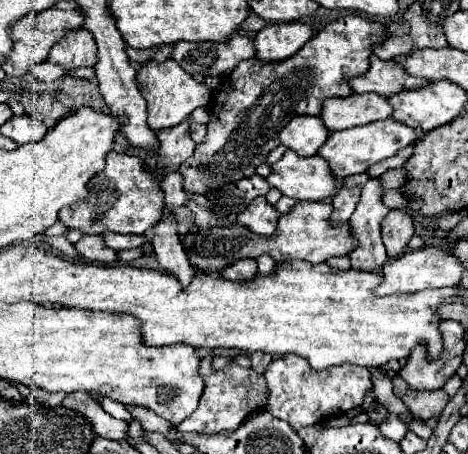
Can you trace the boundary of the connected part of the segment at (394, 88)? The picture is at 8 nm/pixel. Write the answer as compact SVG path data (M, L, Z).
M376 56L370 58L370 68L366 74L348 80L352 90L363 93L376 93L381 96L392 96L394 92L410 90L410 88L424 88L430 82L424 78L410 76L402 64L396 60L378 60Z

